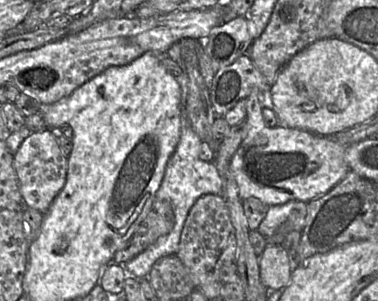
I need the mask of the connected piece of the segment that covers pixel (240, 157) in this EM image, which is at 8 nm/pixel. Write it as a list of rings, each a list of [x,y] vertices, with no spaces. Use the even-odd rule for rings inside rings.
[[[254,89],[246,99],[247,135],[230,159],[230,170],[242,200],[256,197],[268,206],[283,204],[289,200],[309,201],[330,191],[350,171],[345,161],[348,145],[339,144],[326,136],[308,130],[289,128],[281,123],[270,127],[262,116],[262,92]]]

